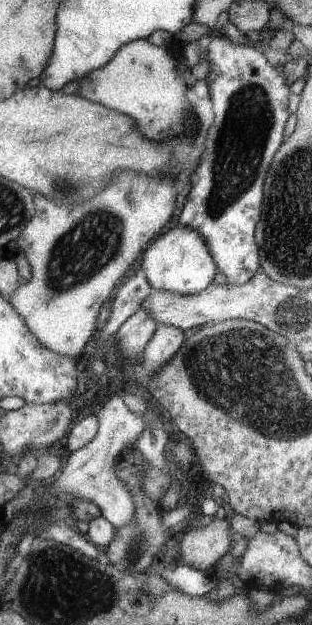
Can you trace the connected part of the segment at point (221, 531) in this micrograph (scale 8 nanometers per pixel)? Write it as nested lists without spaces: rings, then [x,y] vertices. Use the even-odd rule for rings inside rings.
[[[228,512],[216,517],[207,527],[194,528],[183,537],[180,562],[212,573],[219,560],[233,549],[234,537]]]

